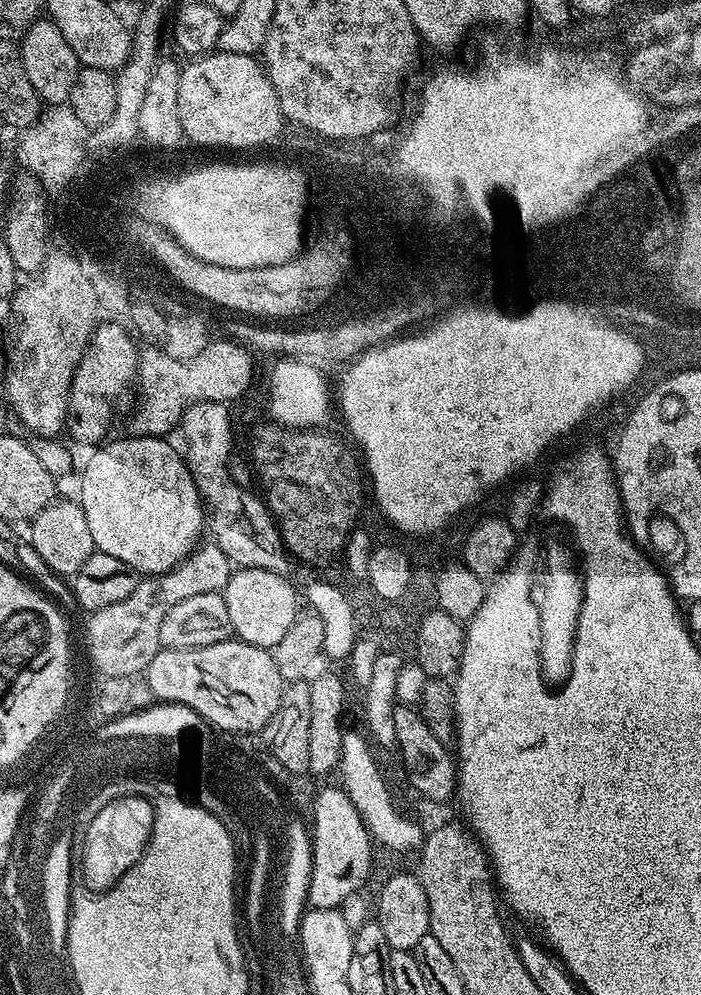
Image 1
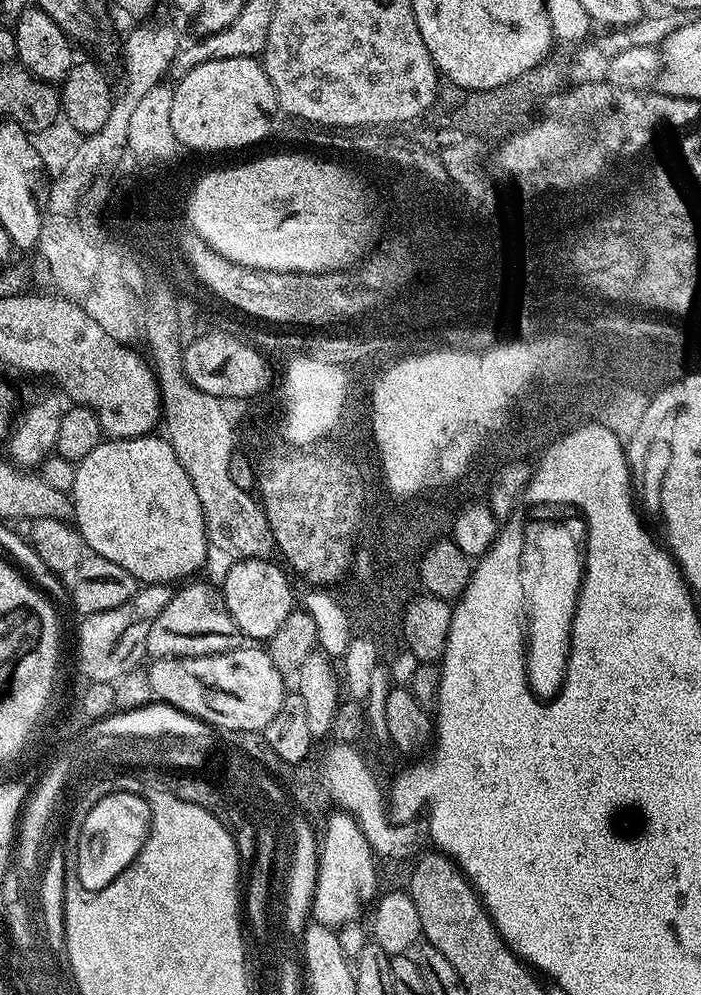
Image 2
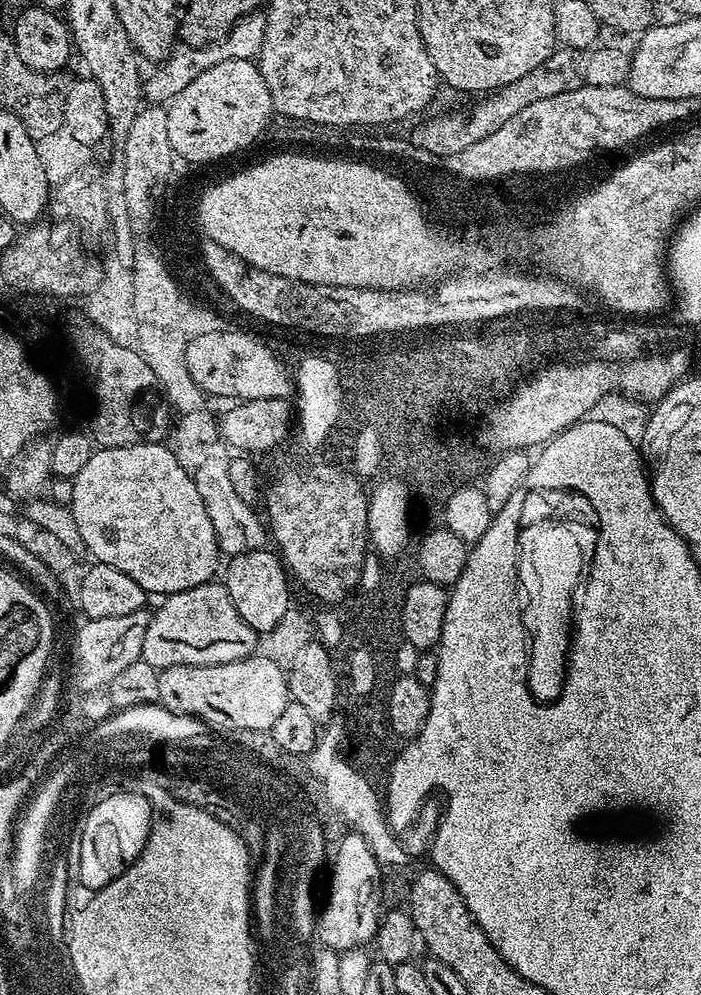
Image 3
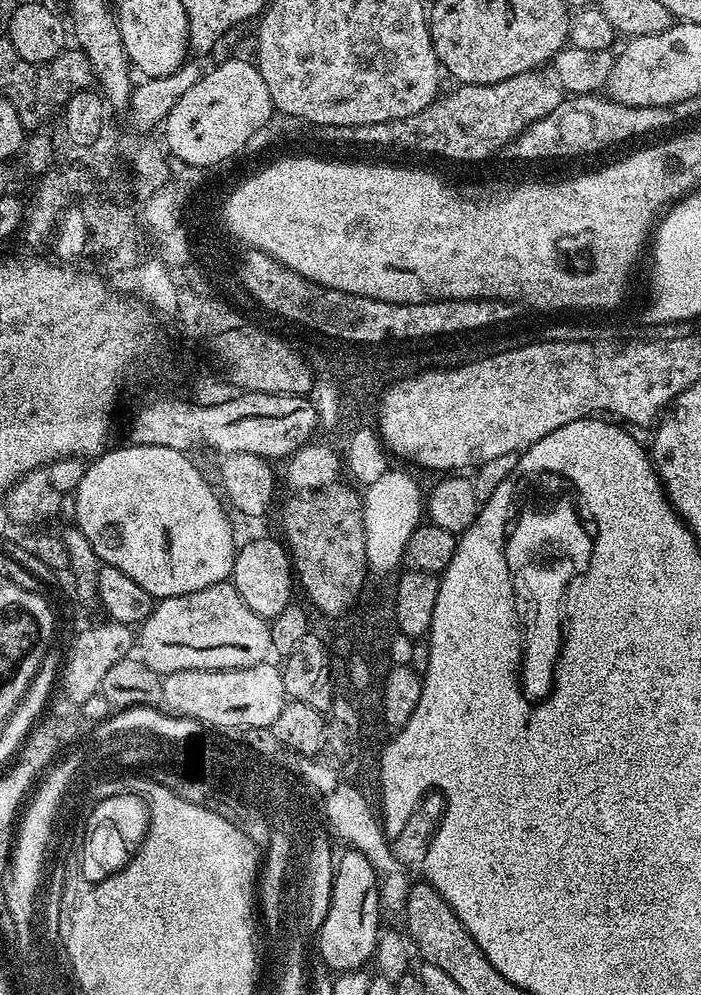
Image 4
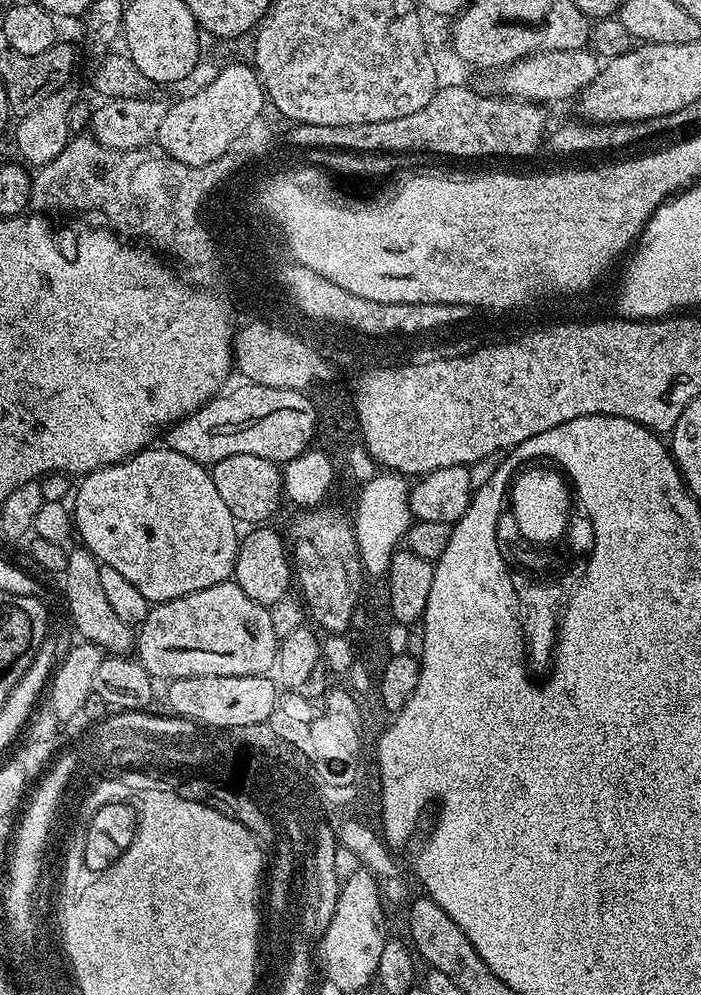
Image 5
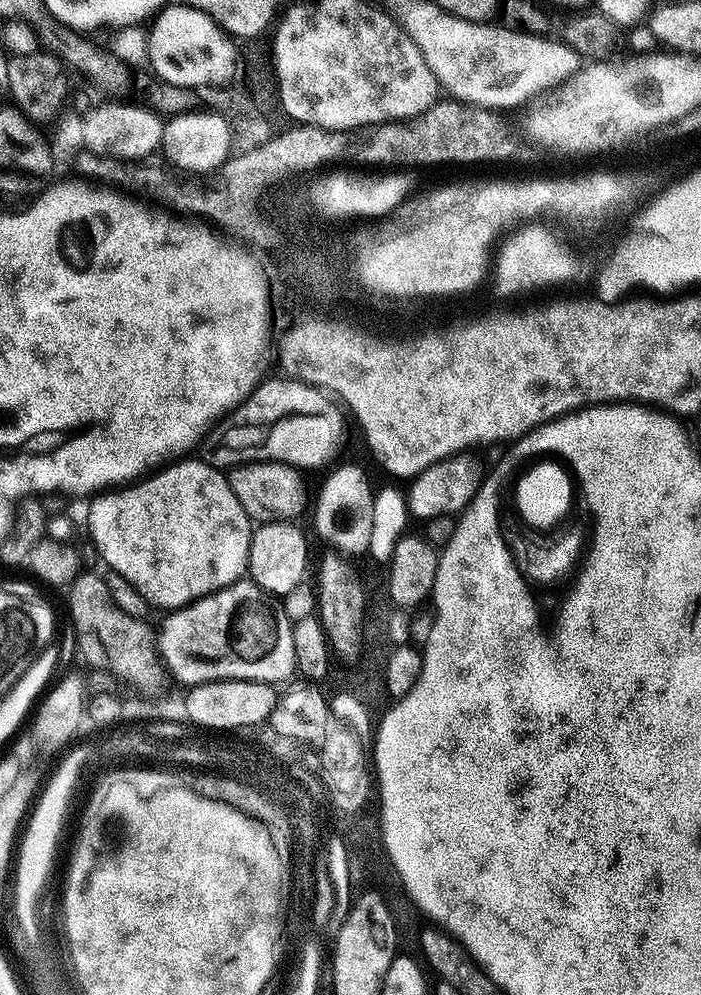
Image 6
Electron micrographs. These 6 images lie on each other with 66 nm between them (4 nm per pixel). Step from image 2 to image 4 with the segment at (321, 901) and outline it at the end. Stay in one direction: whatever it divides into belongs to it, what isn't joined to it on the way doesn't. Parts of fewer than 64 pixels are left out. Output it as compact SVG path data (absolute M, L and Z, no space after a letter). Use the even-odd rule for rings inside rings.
M345 851L335 861L334 877L331 879L330 897L327 899L328 913L323 913L318 924L320 956L329 969L340 966L342 960L342 938L344 942L356 942L356 969L363 969L376 955L376 894L373 888L375 872L366 858L356 851Z

